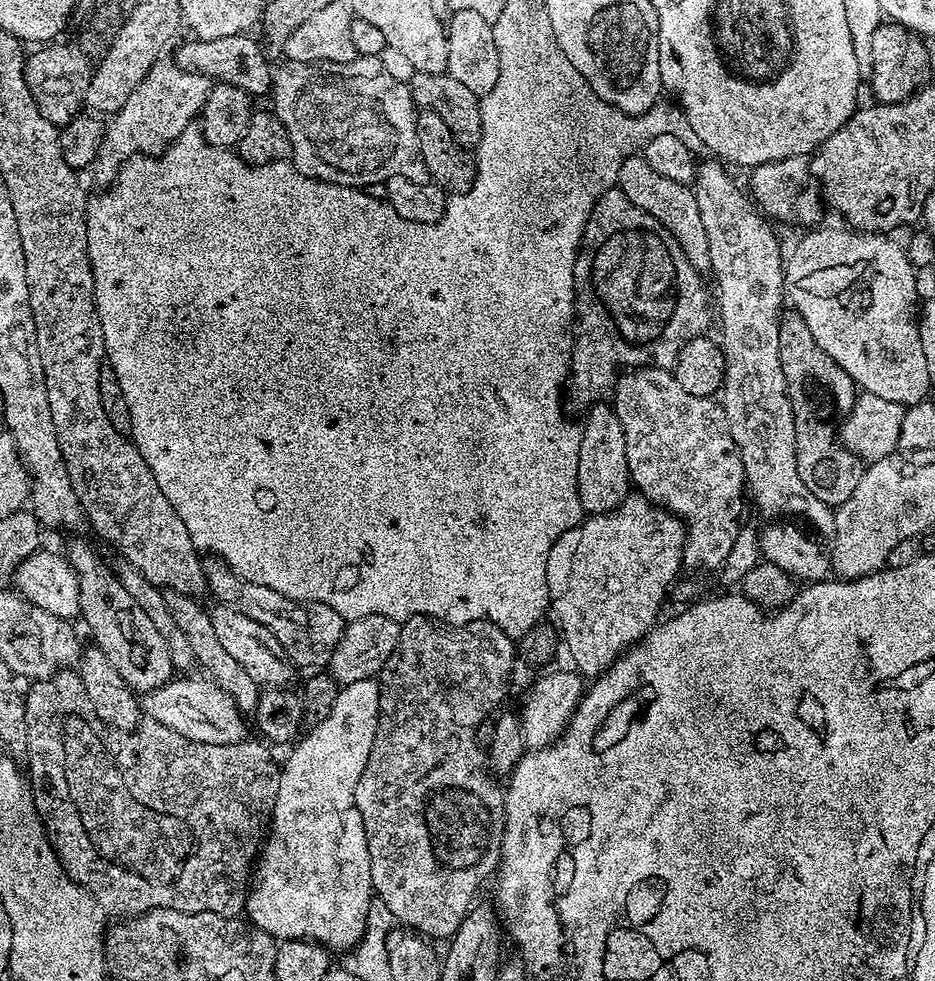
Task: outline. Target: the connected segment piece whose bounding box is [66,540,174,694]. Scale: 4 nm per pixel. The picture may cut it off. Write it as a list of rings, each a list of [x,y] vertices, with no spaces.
[[[76,540],[66,549],[68,561],[72,569],[80,577],[80,616],[88,623],[97,647],[103,649],[110,662],[114,662],[114,670],[122,674],[122,678],[133,690],[143,694],[173,679],[174,669],[170,650],[158,634],[154,622],[150,622],[150,614],[130,598],[126,586],[122,586],[115,571],[100,561],[100,556],[88,544]]]

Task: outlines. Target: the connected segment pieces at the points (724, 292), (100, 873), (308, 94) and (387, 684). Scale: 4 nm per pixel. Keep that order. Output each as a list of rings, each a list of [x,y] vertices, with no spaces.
[[[708,158],[708,161],[701,163],[696,170],[696,178],[694,181],[694,191],[696,201],[698,202],[698,210],[702,214],[702,226],[706,226],[706,242],[710,242],[710,262],[712,263],[711,275],[716,276],[716,288],[714,292],[714,304],[718,309],[718,324],[720,320],[720,336],[722,347],[724,349],[724,387],[722,389],[722,403],[724,413],[726,414],[726,422],[730,426],[730,434],[734,434],[734,442],[740,451],[742,458],[742,466],[744,467],[744,479],[747,489],[750,491],[750,500],[760,507],[760,512],[764,516],[801,516],[802,519],[808,520],[808,524],[812,527],[812,532],[803,532],[796,524],[772,524],[768,529],[759,533],[760,546],[762,556],[765,561],[774,563],[780,566],[800,582],[815,582],[825,579],[829,575],[832,566],[832,531],[834,530],[835,511],[829,505],[818,502],[818,498],[814,498],[814,494],[810,494],[810,490],[806,490],[806,485],[803,484],[802,478],[798,478],[798,462],[796,461],[796,435],[794,434],[794,414],[790,406],[790,398],[786,390],[786,378],[782,374],[782,362],[778,354],[778,330],[782,319],[782,309],[786,304],[786,289],[784,287],[784,265],[785,257],[780,257],[780,244],[776,241],[776,232],[771,228],[773,225],[754,207],[753,201],[749,199],[738,185],[732,181],[732,176],[728,172],[721,161],[715,158]]]
[[[57,670],[45,680],[35,681],[27,689],[24,701],[28,739],[26,775],[32,789],[32,801],[36,806],[36,813],[44,822],[48,841],[70,879],[78,881],[84,891],[89,892],[109,913],[124,912],[120,914],[127,914],[129,917],[155,908],[169,908],[179,912],[213,912],[233,918],[239,917],[245,911],[254,865],[270,831],[272,811],[280,785],[281,765],[278,760],[276,764],[272,757],[273,749],[267,743],[245,738],[238,744],[203,744],[190,738],[182,738],[178,730],[170,730],[170,726],[164,726],[162,722],[149,718],[141,719],[140,725],[133,732],[120,732],[117,728],[108,727],[102,722],[102,718],[98,718],[98,714],[94,714],[94,706],[90,706],[86,686],[82,686],[79,675],[72,670]]]
[[[378,56],[356,57],[350,63],[319,62],[307,64],[306,62],[288,60],[284,62],[281,68],[279,65],[275,69],[275,96],[275,114],[282,122],[282,126],[286,126],[286,134],[290,134],[290,146],[292,147],[292,159],[290,162],[295,166],[297,172],[306,174],[310,180],[325,180],[331,184],[341,184],[342,186],[350,186],[361,190],[367,189],[369,187],[367,184],[383,185],[385,180],[395,176],[410,178],[410,182],[418,182],[419,184],[429,183],[426,162],[422,162],[422,150],[418,150],[418,134],[416,133],[416,114],[418,109],[411,98],[410,87],[408,84],[398,82],[396,78],[386,74]]]
[[[411,616],[401,623],[398,646],[394,646],[394,654],[386,658],[384,668],[378,677],[380,721],[374,746],[370,750],[370,758],[366,758],[366,770],[362,770],[356,783],[354,802],[358,806],[358,814],[362,814],[362,826],[366,830],[366,842],[370,850],[370,874],[375,895],[386,902],[401,925],[415,930],[425,938],[450,938],[455,934],[458,926],[464,921],[464,916],[474,907],[480,883],[495,873],[500,862],[500,839],[504,836],[505,789],[501,781],[489,771],[485,749],[482,744],[480,748],[479,742],[476,741],[476,731],[492,711],[491,716],[501,707],[499,704],[504,700],[504,691],[508,688],[508,679],[512,676],[512,663],[515,662],[516,656],[518,660],[518,648],[513,637],[485,620],[469,624],[448,624],[432,616]]]

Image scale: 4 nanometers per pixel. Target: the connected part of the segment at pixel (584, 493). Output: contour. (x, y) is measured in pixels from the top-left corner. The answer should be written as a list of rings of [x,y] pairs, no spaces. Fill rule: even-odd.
[[[593,403],[588,417],[582,420],[578,446],[578,498],[588,514],[614,510],[630,495],[626,434],[622,434],[615,407],[600,403]]]

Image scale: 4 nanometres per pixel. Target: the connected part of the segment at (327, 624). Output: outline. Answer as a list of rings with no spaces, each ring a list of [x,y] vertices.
[[[205,555],[202,563],[208,588],[217,596],[215,599],[229,608],[237,608],[246,614],[246,618],[254,618],[254,622],[262,622],[262,626],[266,626],[266,630],[270,630],[270,634],[282,642],[282,650],[286,650],[297,669],[316,670],[328,664],[346,623],[331,604],[301,603],[286,598],[286,594],[278,594],[278,590],[270,590],[270,586],[258,586],[244,580],[218,556]]]

